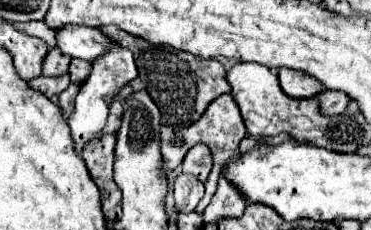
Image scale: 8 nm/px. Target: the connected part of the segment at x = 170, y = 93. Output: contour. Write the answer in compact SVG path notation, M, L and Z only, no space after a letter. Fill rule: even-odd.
M114 26L100 28L106 32L106 36L114 38L122 46L130 48L136 58L138 76L144 82L146 90L162 110L162 124L172 128L186 128L206 112L208 104L222 96L224 92L230 92L230 86L226 82L226 70L218 60L202 60L198 56L190 56L188 52L178 52L176 48L156 46L146 40L138 40L138 36L130 36L128 32L122 32Z

